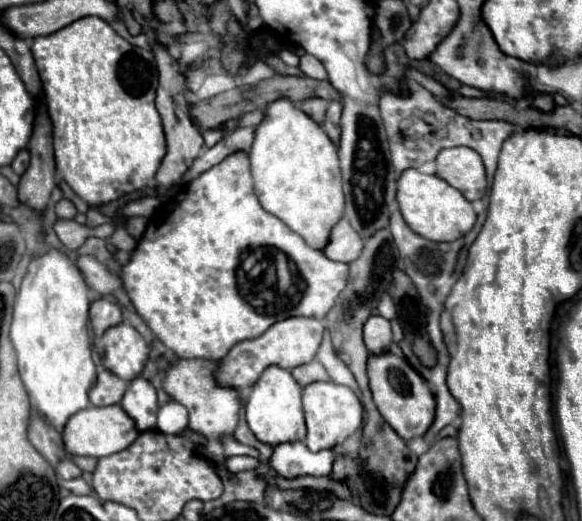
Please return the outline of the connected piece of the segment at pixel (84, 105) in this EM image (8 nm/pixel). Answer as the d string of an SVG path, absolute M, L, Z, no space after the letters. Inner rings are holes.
M84 16L62 30L34 38L32 54L44 86L52 120L56 173L90 206L108 204L152 184L166 154L160 114L152 104L158 88L158 70L152 50L124 40L106 20Z

